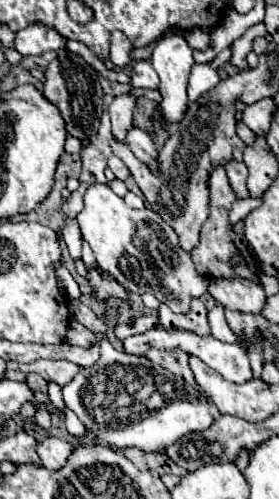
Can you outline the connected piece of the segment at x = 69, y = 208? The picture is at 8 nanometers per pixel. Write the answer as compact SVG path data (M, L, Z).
M81 182L80 187L75 192L72 192L70 197L62 199L62 210L68 218L76 218L77 214L83 209L84 194L91 185L92 183Z

